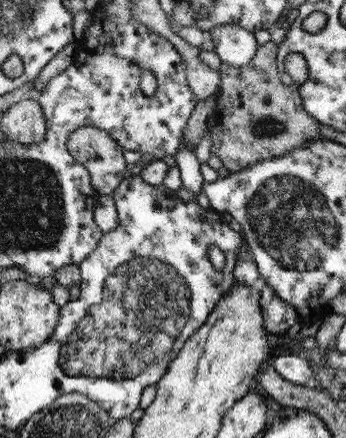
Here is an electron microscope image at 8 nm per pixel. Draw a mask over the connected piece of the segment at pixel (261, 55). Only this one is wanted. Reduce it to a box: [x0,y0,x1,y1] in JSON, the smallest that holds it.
[208,41,323,172]

